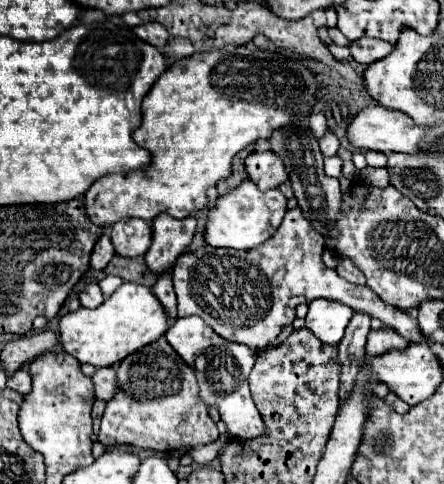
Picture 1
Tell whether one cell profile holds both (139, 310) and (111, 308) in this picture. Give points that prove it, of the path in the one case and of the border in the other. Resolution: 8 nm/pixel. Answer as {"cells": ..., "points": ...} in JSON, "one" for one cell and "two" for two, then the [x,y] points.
{"cells":"one","points":[[125,313]]}

